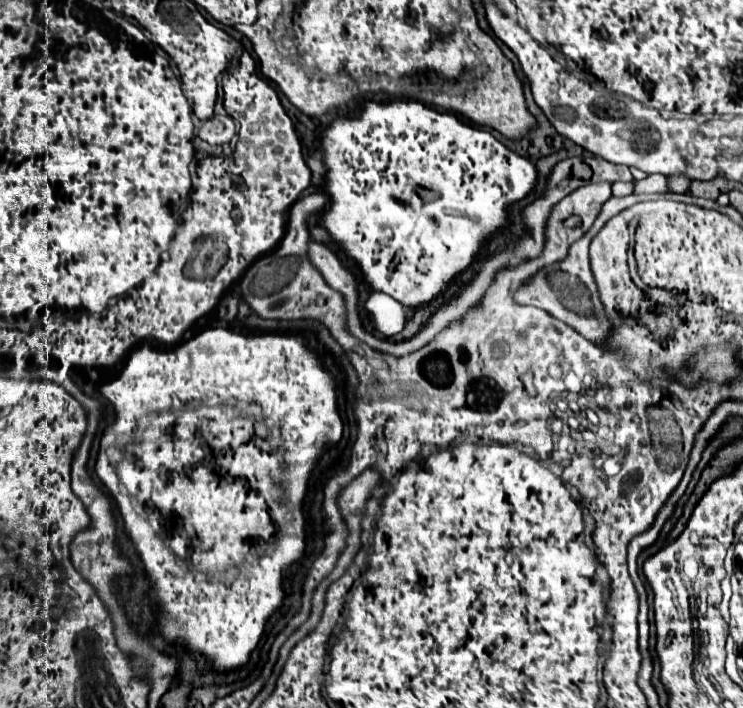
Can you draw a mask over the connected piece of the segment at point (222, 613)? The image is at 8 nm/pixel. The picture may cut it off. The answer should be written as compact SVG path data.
M211 328L181 346L171 346L171 348L155 348L147 344L139 346L127 358L127 364L121 370L121 376L115 382L107 384L101 392L113 404L117 418L115 418L115 424L107 426L103 432L95 471L113 500L117 500L124 527L127 528L145 564L149 582L151 582L151 598L155 598L155 602L161 608L159 630L169 642L185 644L193 652L199 652L217 670L235 670L249 660L249 654L255 650L255 646L261 640L267 618L283 602L281 572L298 562L303 556L303 548L305 548L305 540L303 540L305 522L301 514L301 502L305 496L303 492L307 488L318 458L326 450L325 446L334 446L337 440L341 440L341 434L343 434L343 422L337 414L337 404L335 404L333 375L321 366L319 356L305 346L301 336L258 335L252 332L237 334L227 328Z

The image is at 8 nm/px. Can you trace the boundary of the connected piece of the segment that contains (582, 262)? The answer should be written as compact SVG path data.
M587 232L581 240L577 240L571 246L567 260L563 260L559 264L553 264L553 266L547 266L541 272L537 272L535 278L529 284L525 284L517 290L515 300L519 304L531 304L535 308L545 310L553 318L571 326L575 332L579 332L589 342L597 340L597 344L603 346L603 344L607 344L605 340L611 338L609 336L611 322L609 322L609 318L605 318L607 312L601 304L599 290L597 290L597 284L595 284L595 278L593 278L593 272L591 272L589 244L591 244L591 238L589 238L589 232Z

